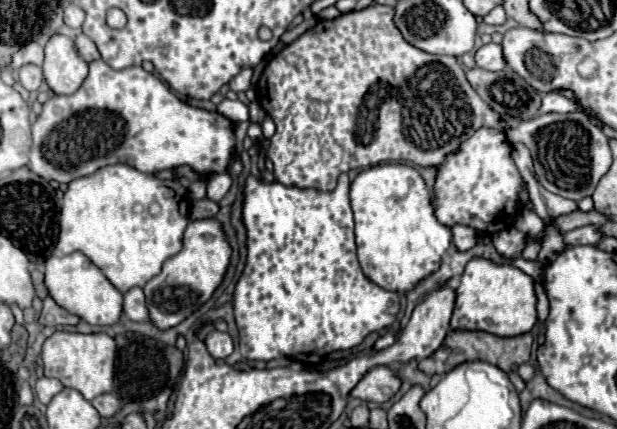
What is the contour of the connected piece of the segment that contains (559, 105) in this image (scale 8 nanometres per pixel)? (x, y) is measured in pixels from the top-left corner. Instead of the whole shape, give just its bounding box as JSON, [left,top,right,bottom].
[540,92,578,114]

